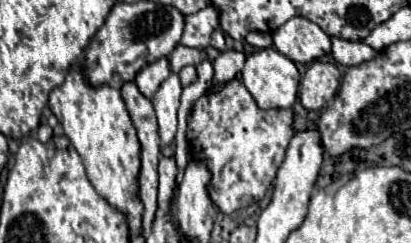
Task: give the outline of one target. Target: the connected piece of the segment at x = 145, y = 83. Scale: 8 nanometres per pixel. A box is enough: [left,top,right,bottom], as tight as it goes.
[136,57,172,97]

